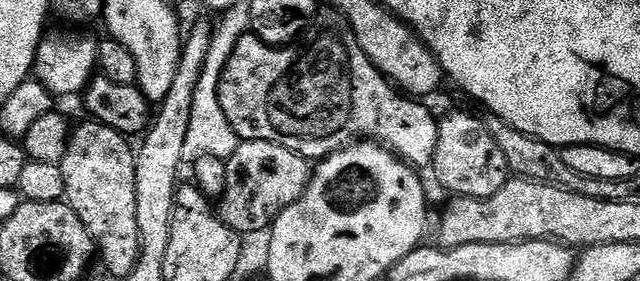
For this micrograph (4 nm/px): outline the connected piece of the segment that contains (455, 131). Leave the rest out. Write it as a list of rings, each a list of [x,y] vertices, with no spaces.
[[[451,114],[440,121],[434,170],[436,180],[448,190],[448,195],[461,198],[493,196],[501,192],[509,177],[505,152],[497,146],[486,121],[475,114]]]

